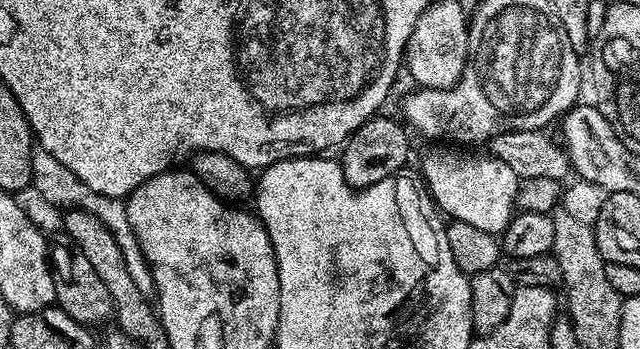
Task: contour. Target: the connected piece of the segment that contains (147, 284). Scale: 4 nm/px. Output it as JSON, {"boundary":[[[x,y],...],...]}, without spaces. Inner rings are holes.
{"boundary":[[[41,148],[35,149],[32,156],[32,172],[34,173],[33,189],[38,189],[38,194],[44,201],[51,202],[54,206],[62,206],[61,208],[77,208],[92,212],[92,216],[96,216],[96,220],[100,220],[100,224],[104,224],[104,228],[108,228],[108,232],[116,236],[116,244],[120,244],[120,252],[124,252],[124,268],[128,268],[136,288],[140,288],[140,292],[144,292],[146,298],[153,299],[156,294],[154,271],[150,263],[146,261],[144,252],[132,232],[132,224],[128,224],[125,201],[120,198],[106,198],[103,194],[92,192],[92,188],[88,188],[88,184],[81,182],[71,170],[64,168],[64,164],[56,160],[56,156],[52,156],[47,150]]]}

